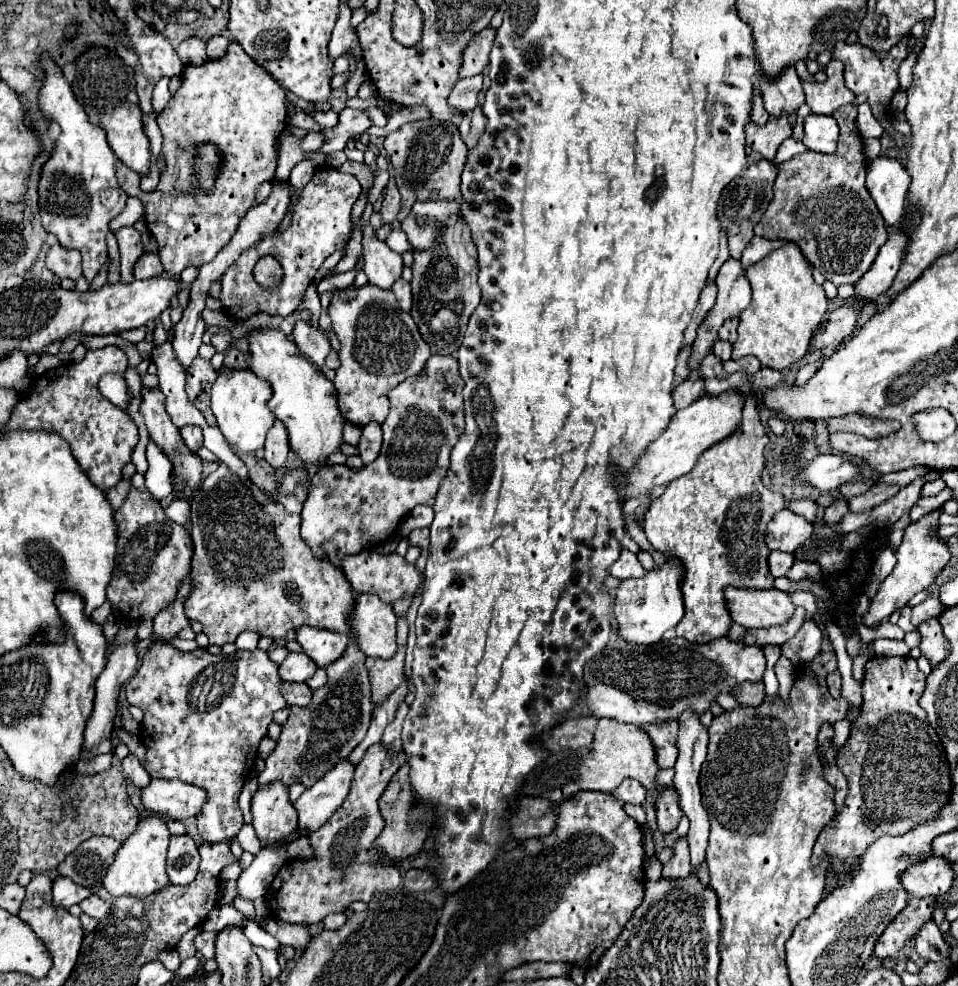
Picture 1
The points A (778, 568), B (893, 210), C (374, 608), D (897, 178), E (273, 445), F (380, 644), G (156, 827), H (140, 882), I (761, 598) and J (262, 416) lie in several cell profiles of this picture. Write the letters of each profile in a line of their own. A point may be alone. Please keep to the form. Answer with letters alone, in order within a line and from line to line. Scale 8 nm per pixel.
A
B D
C F
E
G H
I
J

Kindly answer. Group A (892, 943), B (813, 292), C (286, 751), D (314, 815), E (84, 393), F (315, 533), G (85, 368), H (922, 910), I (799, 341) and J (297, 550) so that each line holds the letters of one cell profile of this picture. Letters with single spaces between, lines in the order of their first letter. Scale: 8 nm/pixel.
A H
B I
C
D
E G
F
J

